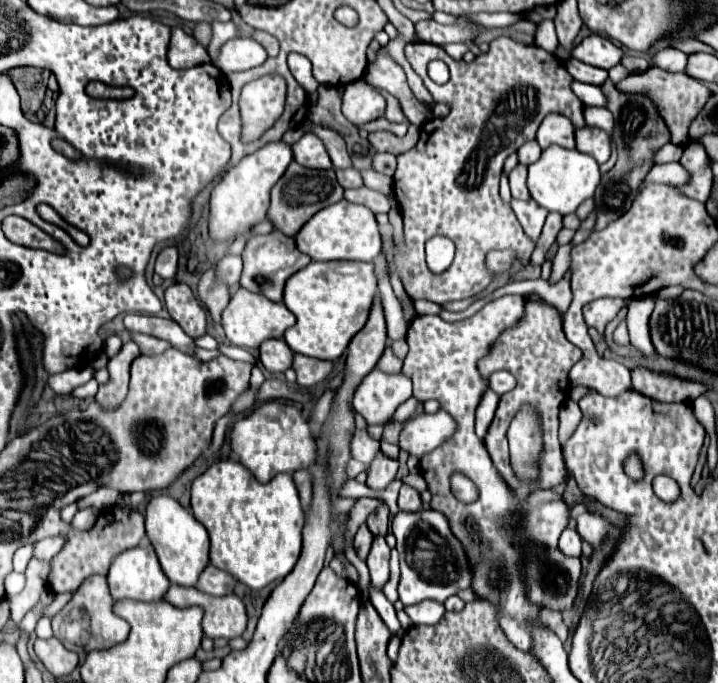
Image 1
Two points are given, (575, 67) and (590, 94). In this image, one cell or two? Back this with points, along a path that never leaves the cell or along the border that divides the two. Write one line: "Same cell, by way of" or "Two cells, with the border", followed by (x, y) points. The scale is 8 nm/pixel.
Two cells, with the border (573, 80), (579, 81), (580, 83), (587, 83), (590, 85), (600, 86)

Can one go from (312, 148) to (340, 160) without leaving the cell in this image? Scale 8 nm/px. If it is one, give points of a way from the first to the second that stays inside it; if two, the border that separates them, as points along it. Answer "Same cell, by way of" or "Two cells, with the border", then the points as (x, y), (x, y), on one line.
Two cells, with the border (310, 132), (322, 140), (332, 160), (333, 168)

